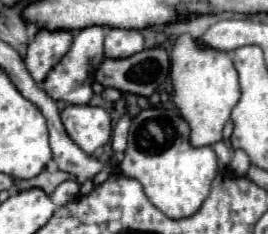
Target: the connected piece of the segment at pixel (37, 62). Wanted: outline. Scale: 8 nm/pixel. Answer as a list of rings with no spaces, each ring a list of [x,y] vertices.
[[[40,30],[34,36],[34,40],[28,46],[28,54],[26,54],[24,62],[36,84],[44,82],[48,72],[70,50],[72,40],[74,40],[74,36],[68,30],[56,30],[56,32]]]

